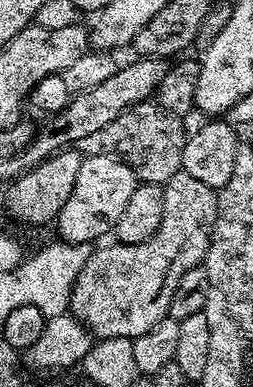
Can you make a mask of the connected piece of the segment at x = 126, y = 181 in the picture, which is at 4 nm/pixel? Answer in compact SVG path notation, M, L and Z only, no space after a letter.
M109 154L97 155L87 155L83 159L76 186L72 186L72 195L68 202L64 202L64 210L60 210L58 215L56 229L58 228L59 234L62 235L59 237L67 244L93 245L109 237L116 222L120 222L120 214L124 210L124 205L128 203L132 190L136 190L139 183L134 177L134 171L124 161Z

